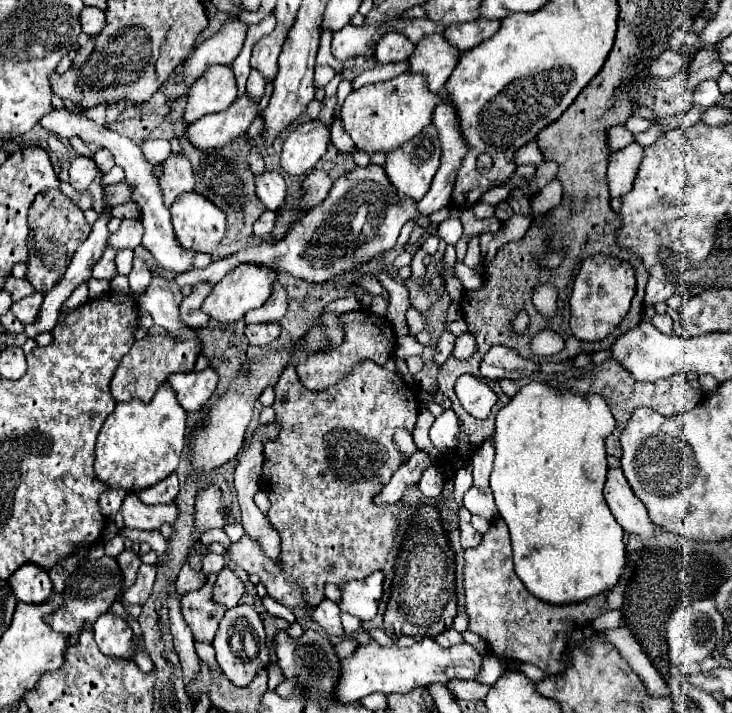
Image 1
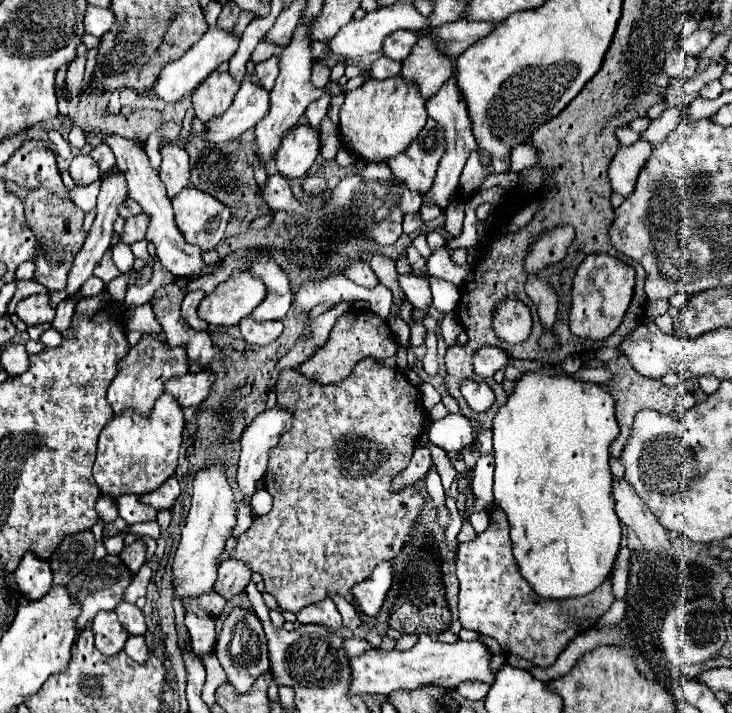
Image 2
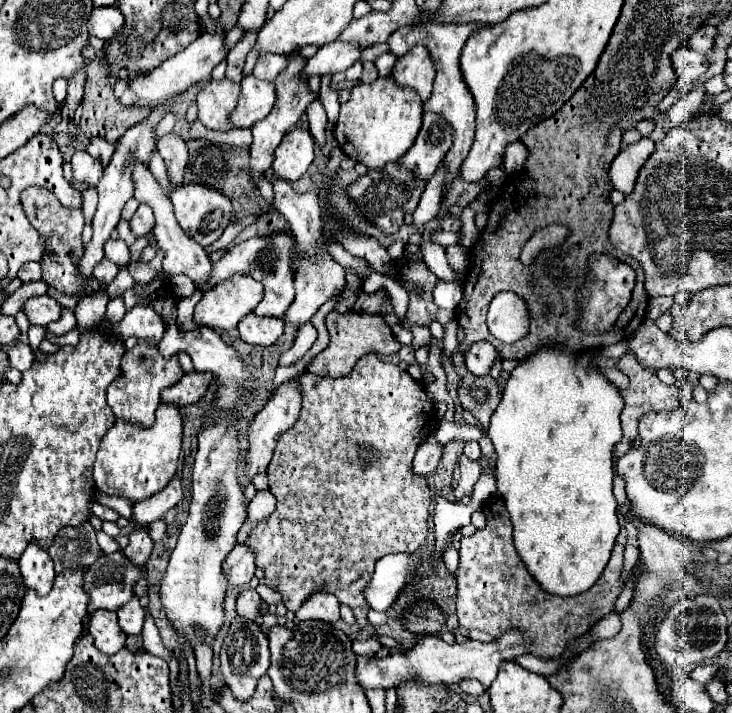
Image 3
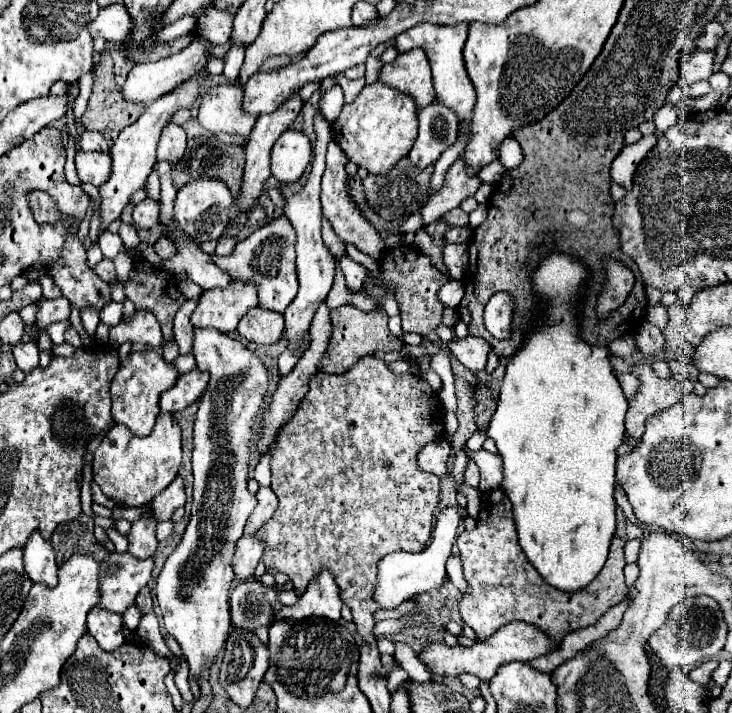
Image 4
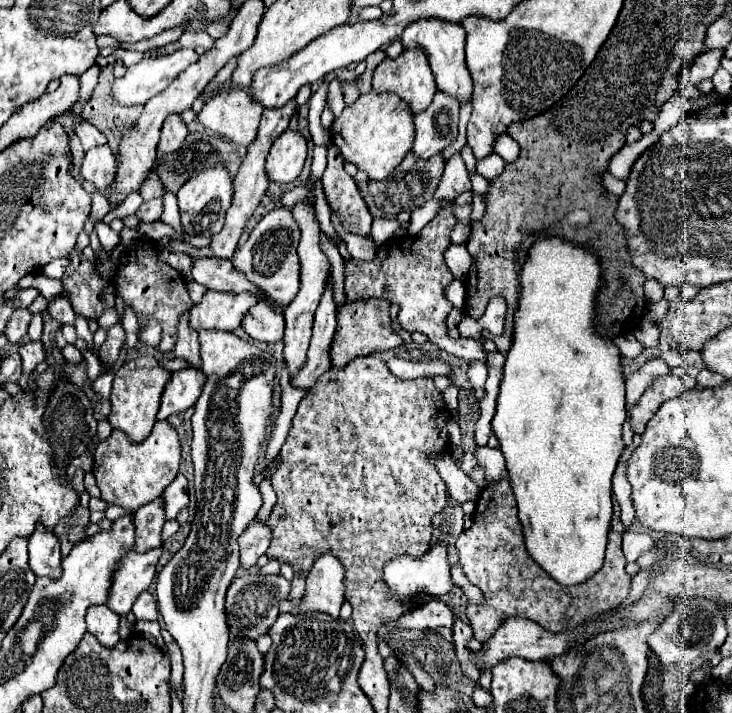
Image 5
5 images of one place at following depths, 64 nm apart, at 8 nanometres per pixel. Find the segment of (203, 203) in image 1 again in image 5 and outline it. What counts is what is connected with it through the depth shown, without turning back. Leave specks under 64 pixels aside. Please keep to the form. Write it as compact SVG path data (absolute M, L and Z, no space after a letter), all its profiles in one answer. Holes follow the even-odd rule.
M220 162L212 168L206 168L204 172L198 172L178 190L176 196L178 196L180 218L182 218L184 230L190 236L200 234L200 236L212 238L224 226L224 216L232 202L232 178L228 176L228 168L224 168L224 164Z

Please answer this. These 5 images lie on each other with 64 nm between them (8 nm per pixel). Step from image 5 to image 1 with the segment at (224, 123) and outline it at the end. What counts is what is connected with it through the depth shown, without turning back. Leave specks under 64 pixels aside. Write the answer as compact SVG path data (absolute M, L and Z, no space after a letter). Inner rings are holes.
M212 66L188 90L184 120L196 122L210 112L228 108L238 96L236 80L228 66Z

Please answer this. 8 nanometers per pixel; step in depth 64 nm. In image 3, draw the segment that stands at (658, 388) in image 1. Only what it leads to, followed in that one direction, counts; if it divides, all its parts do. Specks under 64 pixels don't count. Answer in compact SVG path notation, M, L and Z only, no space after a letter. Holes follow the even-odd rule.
M628 352L626 356L620 358L618 368L630 376L630 388L622 390L622 398L624 398L624 412L622 412L622 430L624 430L624 438L614 446L614 456L620 458L624 456L630 448L632 448L632 440L638 438L638 422L644 414L648 412L662 412L662 410L674 410L680 402L678 402L678 392L680 388L676 384L668 386L664 382L660 382L660 378L656 376L656 372L652 372L650 368L644 368L644 364L640 364L632 352Z

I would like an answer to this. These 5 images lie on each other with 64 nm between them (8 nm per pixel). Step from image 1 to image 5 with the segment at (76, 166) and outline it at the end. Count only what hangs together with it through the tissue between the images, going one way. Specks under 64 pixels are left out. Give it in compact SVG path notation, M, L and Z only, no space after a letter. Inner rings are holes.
M108 144L96 146L96 148L86 152L80 170L82 170L84 180L92 182L100 192L104 192L108 186L114 184L114 178L116 178L116 156L108 148Z

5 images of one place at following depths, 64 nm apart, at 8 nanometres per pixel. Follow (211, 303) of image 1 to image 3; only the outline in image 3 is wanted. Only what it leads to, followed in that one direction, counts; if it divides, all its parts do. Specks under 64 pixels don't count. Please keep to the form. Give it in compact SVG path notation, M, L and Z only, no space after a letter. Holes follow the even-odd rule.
M232 276L208 292L196 304L194 320L198 326L232 330L262 300L262 284L250 276Z

